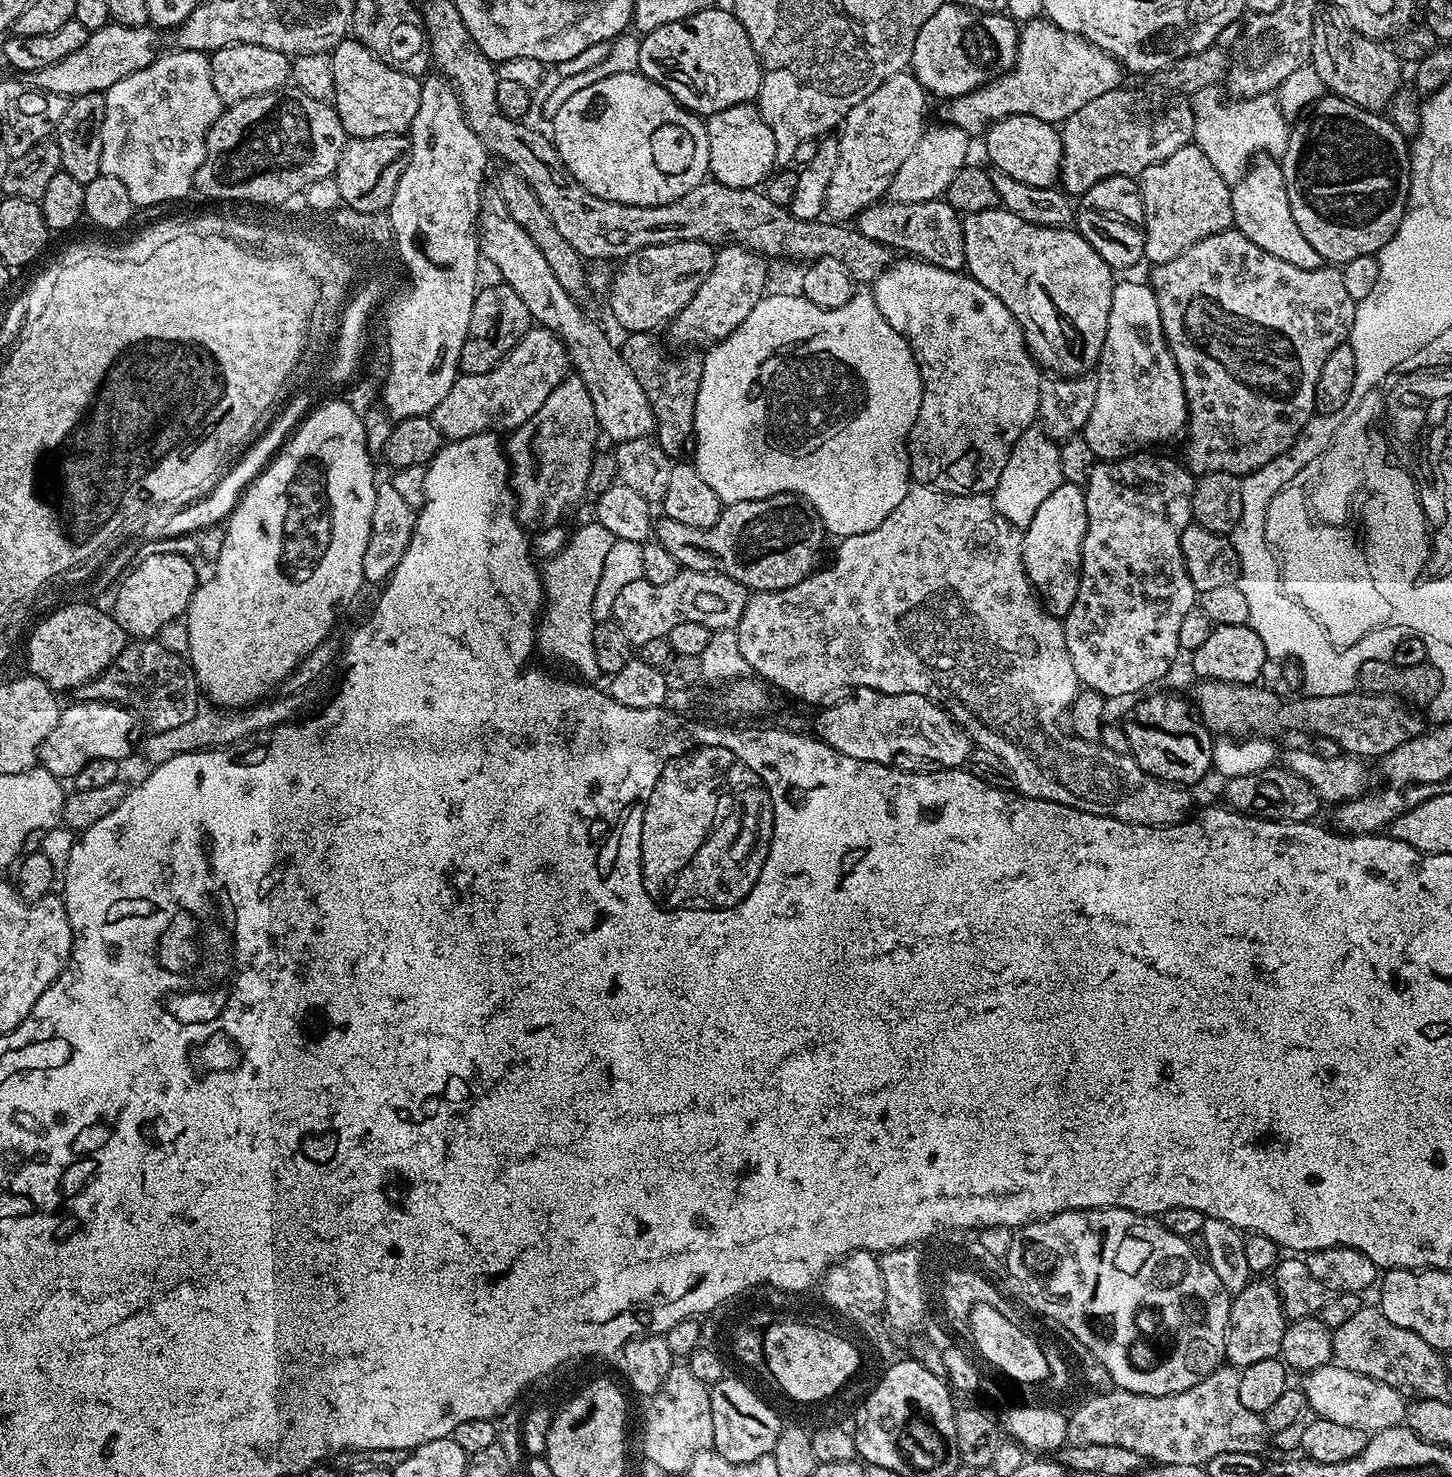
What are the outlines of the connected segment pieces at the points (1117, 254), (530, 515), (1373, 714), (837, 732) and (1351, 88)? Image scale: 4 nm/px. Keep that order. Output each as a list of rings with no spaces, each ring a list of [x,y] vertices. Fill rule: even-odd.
[[[1111,176],[1094,182],[1090,190],[1078,197],[1074,208],[1074,228],[1082,238],[1086,238],[1086,242],[1090,242],[1090,246],[1094,246],[1094,250],[1098,250],[1098,254],[1102,254],[1112,269],[1132,268],[1136,263],[1141,263],[1144,260],[1144,203],[1140,197],[1139,183],[1131,176]]]
[[[565,376],[539,410],[509,436],[506,455],[516,495],[516,519],[526,530],[559,525],[568,504],[578,503],[580,495],[585,495],[592,457],[598,452],[594,402],[590,402],[582,378]]]
[[[1200,680],[1197,685],[1195,711],[1209,732],[1228,738],[1272,738],[1275,732],[1285,728],[1288,732],[1305,732],[1308,738],[1334,738],[1341,753],[1350,756],[1383,758],[1387,752],[1398,750],[1402,742],[1412,740],[1422,732],[1419,718],[1412,716],[1413,709],[1393,696],[1374,696],[1370,692],[1353,690],[1332,697],[1304,694],[1301,700],[1296,700],[1276,696],[1259,683],[1231,684],[1221,680]]]
[[[872,688],[855,689],[853,700],[844,700],[841,704],[829,703],[816,716],[815,735],[823,739],[834,750],[846,754],[850,758],[858,758],[866,762],[878,762],[891,765],[895,756],[917,756],[920,760],[933,760],[933,765],[940,768],[959,768],[967,765],[968,756],[974,749],[968,733],[932,700],[925,696],[910,694],[884,694]]]
[[[1331,6],[1317,7],[1314,14],[1310,67],[1331,95],[1341,96],[1367,112],[1383,113],[1395,92],[1402,87],[1402,61],[1395,51],[1387,43],[1371,40],[1356,32],[1342,13]]]

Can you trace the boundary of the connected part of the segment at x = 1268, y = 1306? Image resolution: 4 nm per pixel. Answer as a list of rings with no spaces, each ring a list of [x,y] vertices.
[[[1256,1278],[1247,1284],[1241,1292],[1235,1293],[1228,1319],[1228,1342],[1224,1345],[1227,1363],[1243,1370],[1246,1366],[1254,1366],[1254,1362],[1275,1360],[1280,1355],[1282,1338],[1286,1327],[1284,1301],[1275,1283],[1268,1284],[1264,1278]]]

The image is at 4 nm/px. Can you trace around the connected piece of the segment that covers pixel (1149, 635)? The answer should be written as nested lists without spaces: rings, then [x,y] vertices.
[[[1140,450],[1121,460],[1097,462],[1088,483],[1083,485],[1086,538],[1082,542],[1080,581],[1074,606],[1070,606],[1062,623],[1074,674],[1083,687],[1106,698],[1135,697],[1156,686],[1151,684],[1158,683],[1171,670],[1176,655],[1181,655],[1178,629],[1182,618],[1198,604],[1198,593],[1190,582],[1180,545],[1180,532],[1193,523],[1192,495],[1196,480],[1179,459],[1151,456],[1148,452],[1151,451]]]

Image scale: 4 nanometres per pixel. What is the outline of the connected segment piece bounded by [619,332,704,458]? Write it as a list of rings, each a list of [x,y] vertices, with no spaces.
[[[630,332],[619,345],[620,356],[630,366],[634,378],[638,378],[638,386],[642,386],[642,394],[646,394],[646,402],[650,402],[650,410],[656,419],[654,439],[662,446],[667,456],[680,458],[684,451],[689,451],[694,440],[694,414],[698,386],[702,382],[704,361],[696,350],[684,350],[681,356],[671,356],[660,345],[659,335],[650,332]]]

